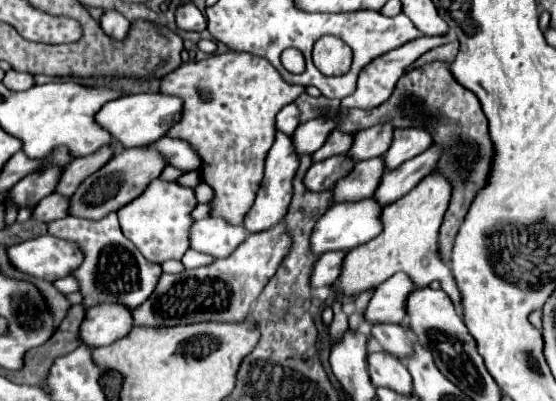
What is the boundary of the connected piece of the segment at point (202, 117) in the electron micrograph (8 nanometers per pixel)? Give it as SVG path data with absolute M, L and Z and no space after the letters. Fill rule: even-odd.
M224 53L224 55L214 55L206 57L202 61L190 61L182 63L178 69L168 73L162 79L162 93L170 93L176 97L184 99L184 111L182 111L182 121L176 123L168 135L170 137L182 137L186 139L202 157L202 181L206 181L216 197L212 201L212 215L222 217L232 225L244 223L244 215L252 207L256 193L262 183L262 173L264 173L264 161L266 153L274 143L274 131L276 131L276 113L292 103L298 95L304 93L302 85L292 85L286 83L280 73L262 57L250 55L250 53ZM200 91L208 91L212 95L210 101L200 99Z

